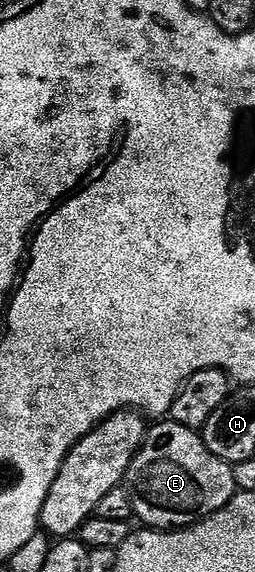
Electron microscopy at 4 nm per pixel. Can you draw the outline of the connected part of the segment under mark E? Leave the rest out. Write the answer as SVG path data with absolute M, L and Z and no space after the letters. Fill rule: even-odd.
M156 422L144 433L144 441L130 462L123 487L128 489L132 515L152 530L187 528L222 510L237 494L232 465L210 454L203 435L195 428Z

